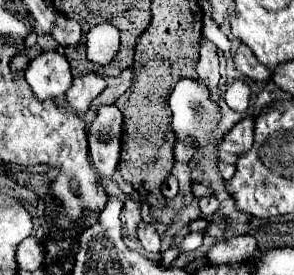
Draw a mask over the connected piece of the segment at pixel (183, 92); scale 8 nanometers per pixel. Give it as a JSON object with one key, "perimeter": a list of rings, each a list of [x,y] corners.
{"perimeter":[[[179,80],[171,92],[169,106],[173,112],[173,130],[177,136],[193,136],[195,146],[205,144],[221,118],[219,106],[209,100],[209,92],[197,80]]]}

